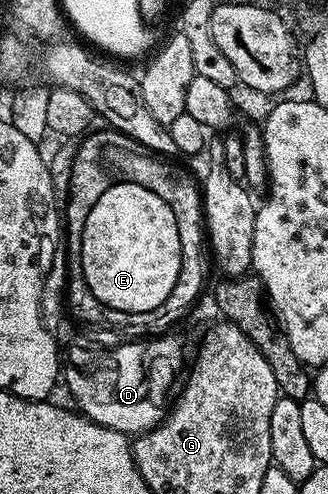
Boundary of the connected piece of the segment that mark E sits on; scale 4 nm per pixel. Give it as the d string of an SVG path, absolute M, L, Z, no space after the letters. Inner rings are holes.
M128 180L120 181L114 181L103 192L87 216L80 248L83 254L83 276L95 300L99 300L106 310L153 310L171 292L181 271L179 224L173 222L173 209L165 205L163 198L157 198L155 192Z

